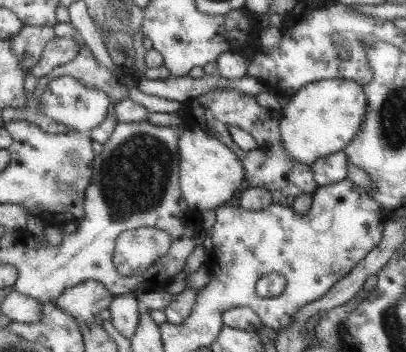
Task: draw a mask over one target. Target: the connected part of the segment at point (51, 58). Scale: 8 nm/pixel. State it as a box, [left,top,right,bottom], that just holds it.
[29,36,80,78]

